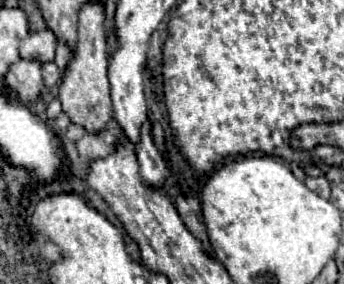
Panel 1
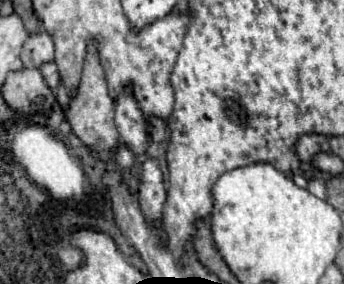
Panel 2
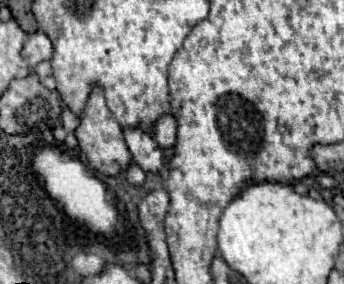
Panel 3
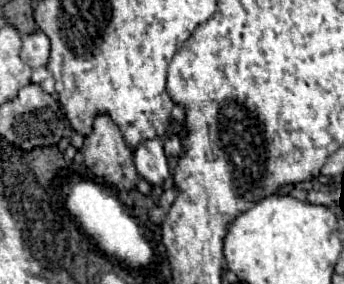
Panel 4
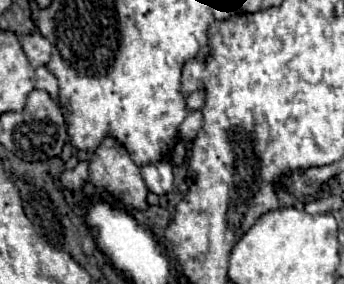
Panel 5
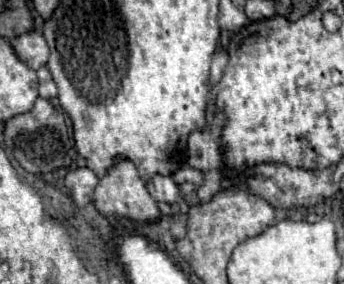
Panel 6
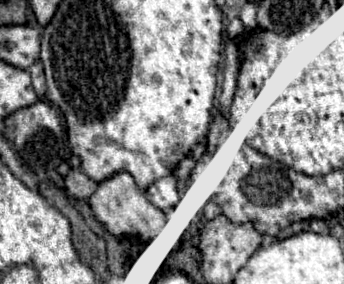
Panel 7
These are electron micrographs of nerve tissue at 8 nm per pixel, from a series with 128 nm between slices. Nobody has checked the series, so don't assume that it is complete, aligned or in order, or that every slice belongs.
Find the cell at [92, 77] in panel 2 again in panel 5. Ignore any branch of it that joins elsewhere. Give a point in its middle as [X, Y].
[111, 168]

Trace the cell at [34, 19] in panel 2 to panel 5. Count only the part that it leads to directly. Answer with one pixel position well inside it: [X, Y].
[18, 19]

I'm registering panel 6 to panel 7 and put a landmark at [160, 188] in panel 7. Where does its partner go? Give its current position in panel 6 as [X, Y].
[167, 193]

